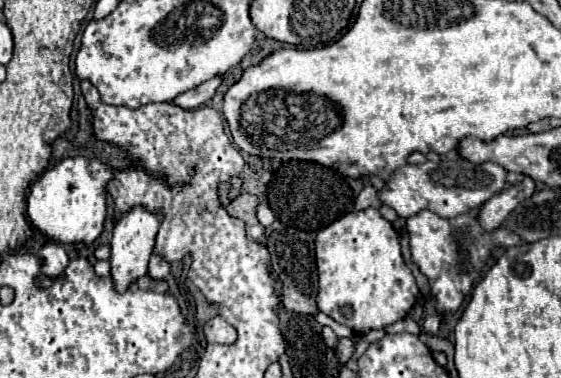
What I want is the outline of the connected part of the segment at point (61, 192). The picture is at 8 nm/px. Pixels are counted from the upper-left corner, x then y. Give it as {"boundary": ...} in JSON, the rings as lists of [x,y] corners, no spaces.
{"boundary":[[[75,156],[57,162],[39,180],[33,182],[27,196],[27,214],[31,222],[49,238],[73,244],[93,242],[99,238],[107,216],[107,184],[115,178],[117,168],[93,156]]]}

